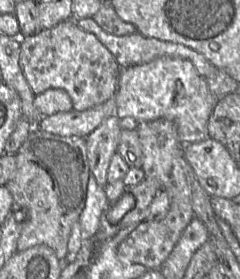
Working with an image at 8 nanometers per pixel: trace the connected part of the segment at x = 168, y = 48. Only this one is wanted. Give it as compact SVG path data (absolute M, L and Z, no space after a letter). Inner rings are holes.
M72 17L71 19L81 29L94 34L96 38L111 52L111 54L113 55L113 57L121 68L145 64L163 56L173 56L189 60L191 63L193 63L198 73L203 77L213 75L213 69L216 68L203 55L183 44L145 37L138 32L131 35L116 36L105 32L93 20L92 17L83 19Z

